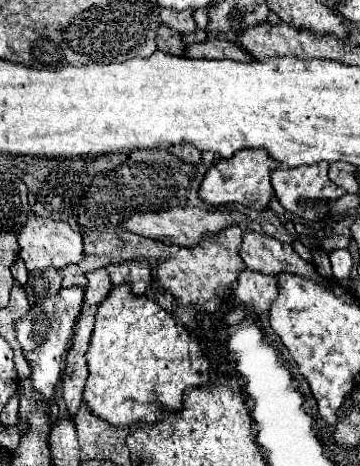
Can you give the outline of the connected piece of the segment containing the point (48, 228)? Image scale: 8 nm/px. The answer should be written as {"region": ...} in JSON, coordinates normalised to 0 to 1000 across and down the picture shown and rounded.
{"region":[[[83,457],[72,483],[56,491],[50,504],[50,552],[72,564],[78,582],[94,577],[178,577],[200,564],[222,564],[233,556],[233,521],[228,521],[228,504],[217,496],[206,496],[183,474],[144,474],[128,466],[100,466],[94,457]]]}

